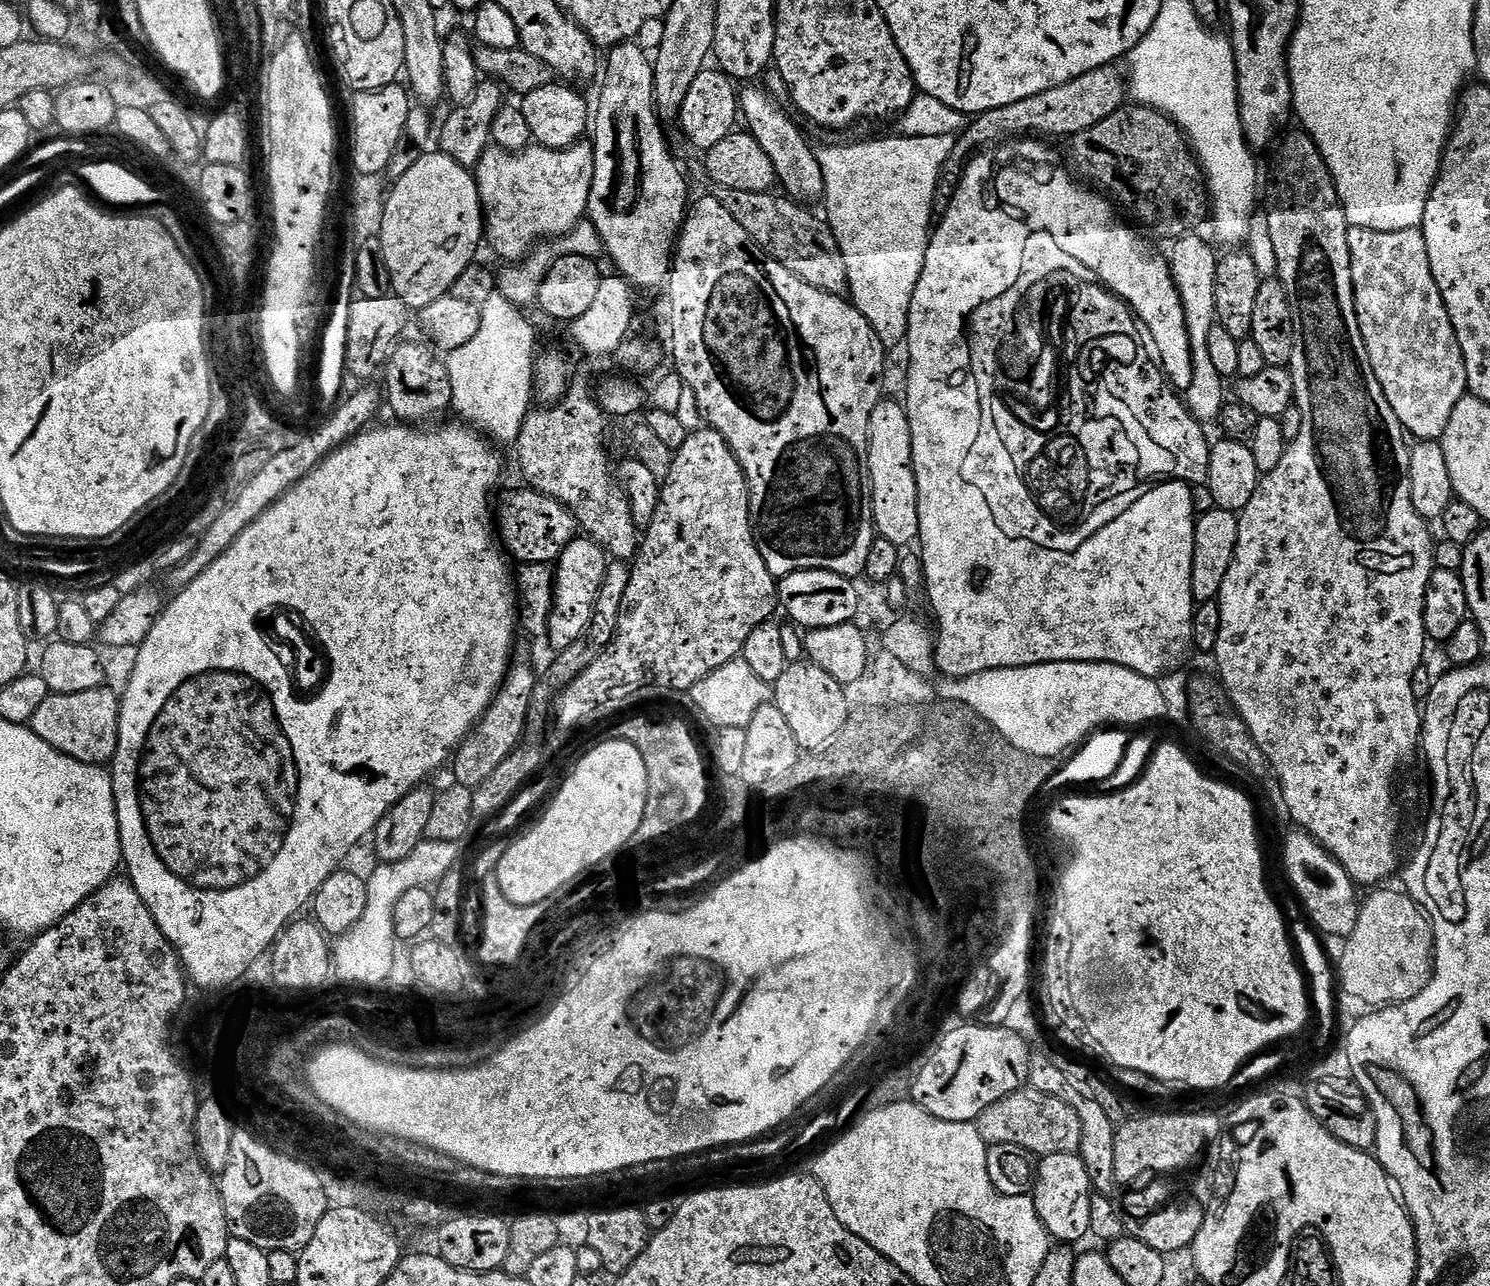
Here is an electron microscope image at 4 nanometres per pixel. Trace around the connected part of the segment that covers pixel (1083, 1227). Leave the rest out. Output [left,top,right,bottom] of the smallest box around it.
[1034,1152,1094,1246]

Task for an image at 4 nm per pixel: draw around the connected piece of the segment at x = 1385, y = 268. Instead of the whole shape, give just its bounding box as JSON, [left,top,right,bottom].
[1348,227,1468,442]

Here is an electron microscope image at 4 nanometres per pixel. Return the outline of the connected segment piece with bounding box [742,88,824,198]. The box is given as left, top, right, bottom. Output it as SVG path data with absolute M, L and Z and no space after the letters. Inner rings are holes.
M752 88L742 96L742 116L748 119L747 131L760 143L762 150L770 158L776 171L776 180L789 188L789 193L800 196L823 197L824 179L822 166L816 157L817 149L811 148L804 141L804 132L788 117L788 112L768 92L760 88Z

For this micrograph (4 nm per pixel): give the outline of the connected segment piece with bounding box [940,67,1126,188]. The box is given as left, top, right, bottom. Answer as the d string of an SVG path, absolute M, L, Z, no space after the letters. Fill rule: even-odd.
M1111 67L1095 68L1094 71L1082 74L1070 82L1055 84L1050 90L1042 90L1042 94L1022 98L1022 102L1014 102L1010 106L1002 106L989 112L979 113L973 119L976 121L968 129L965 127L955 137L950 150L950 158L946 158L940 171L941 185L946 188L948 185L949 187L955 185L970 157L989 146L996 146L1001 142L1011 141L1013 138L1024 138L1029 134L1035 134L1040 138L1048 138L1044 136L1071 138L1080 132L1090 130L1112 112L1117 112L1118 109L1125 107L1125 89L1124 92L1120 89L1120 80L1112 71Z

